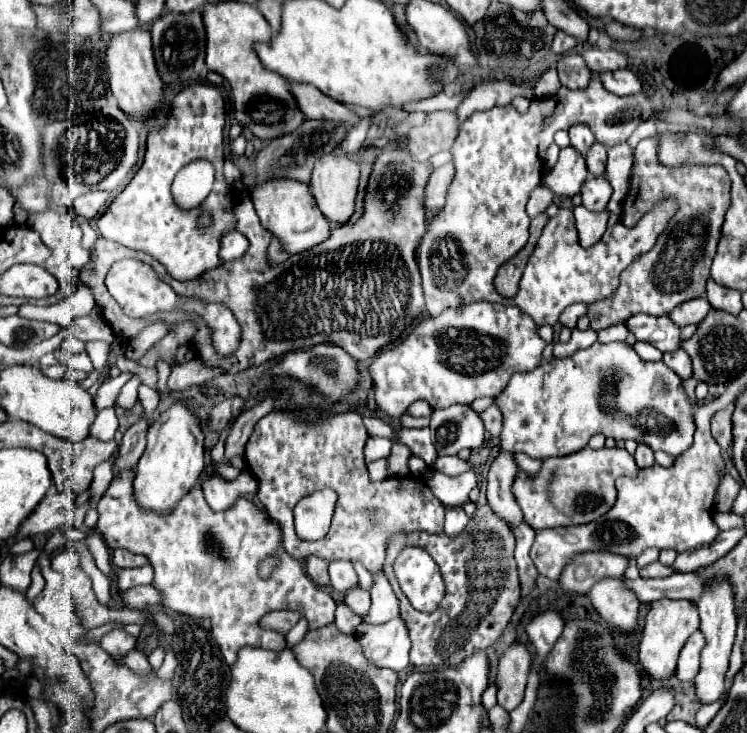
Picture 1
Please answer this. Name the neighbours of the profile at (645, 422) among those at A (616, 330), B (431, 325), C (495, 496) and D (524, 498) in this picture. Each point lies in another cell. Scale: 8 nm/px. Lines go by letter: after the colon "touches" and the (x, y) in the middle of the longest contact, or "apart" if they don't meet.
A: touches (610, 341)
B: touches (515, 373)
C: touches (507, 452)
D: touches (565, 455)

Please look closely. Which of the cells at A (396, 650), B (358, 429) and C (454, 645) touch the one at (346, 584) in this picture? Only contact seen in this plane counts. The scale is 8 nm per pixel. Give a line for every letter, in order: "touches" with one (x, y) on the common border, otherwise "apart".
A: apart
B: touches (341, 560)
C: apart

